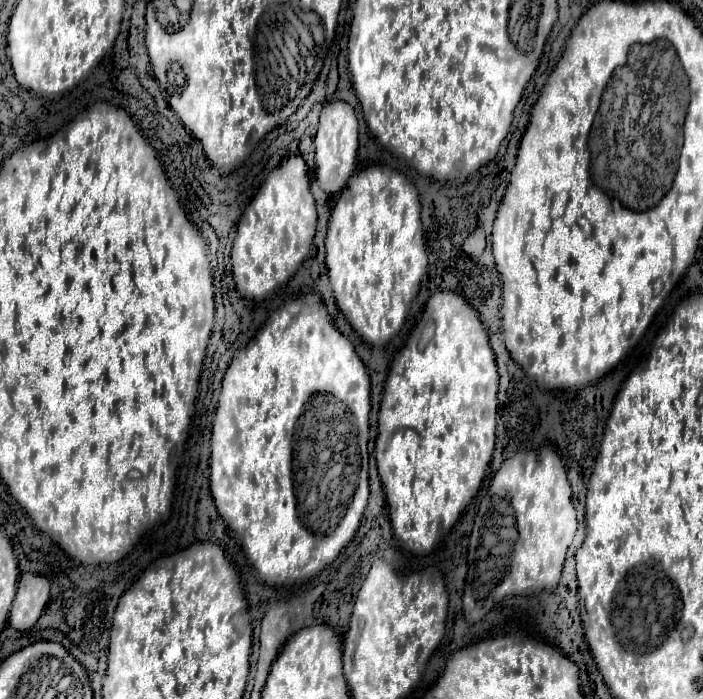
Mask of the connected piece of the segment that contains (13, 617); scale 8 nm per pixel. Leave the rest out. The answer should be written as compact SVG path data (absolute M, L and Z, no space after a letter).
M22 574L10 610L8 620L10 626L16 630L32 628L38 622L48 598L50 598L50 584L46 578L38 574Z

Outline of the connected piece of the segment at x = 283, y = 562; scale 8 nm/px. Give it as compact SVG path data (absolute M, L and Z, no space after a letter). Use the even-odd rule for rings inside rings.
M304 294L300 298L294 298L286 302L282 308L278 308L276 312L272 312L264 328L256 334L256 338L244 350L240 350L232 360L232 364L228 366L222 380L222 392L220 392L214 428L212 428L210 490L212 490L216 510L224 518L234 538L240 542L246 558L256 568L260 580L266 582L268 586L292 586L292 584L308 582L310 578L318 576L330 562L334 562L336 556L342 552L342 548L354 538L362 514L366 510L368 492L370 492L368 490L368 432L370 432L368 416L370 416L370 380L366 368L358 358L352 342L332 326L328 312L316 294Z

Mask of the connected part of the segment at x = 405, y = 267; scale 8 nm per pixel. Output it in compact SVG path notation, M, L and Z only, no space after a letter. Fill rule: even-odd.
M370 166L350 178L348 188L338 196L330 216L326 236L326 266L334 300L350 326L368 346L388 344L404 326L410 312L410 302L420 292L422 278L428 270L418 190L402 172L390 170L388 166Z

